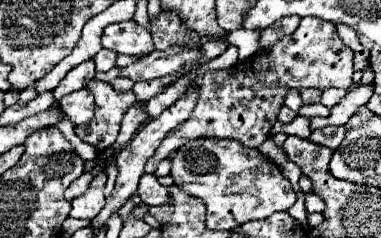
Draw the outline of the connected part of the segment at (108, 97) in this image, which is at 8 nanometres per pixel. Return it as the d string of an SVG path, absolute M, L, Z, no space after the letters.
M93 79L87 89L95 95L95 117L85 125L75 125L75 133L81 141L103 151L115 143L123 115L137 99L133 91L115 93L109 83L97 79Z

